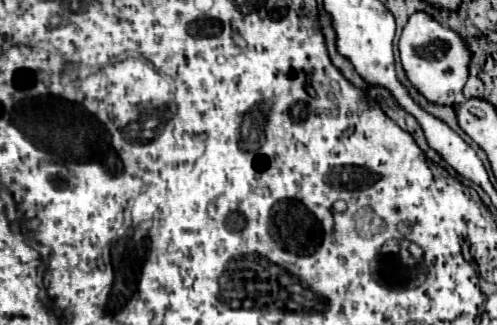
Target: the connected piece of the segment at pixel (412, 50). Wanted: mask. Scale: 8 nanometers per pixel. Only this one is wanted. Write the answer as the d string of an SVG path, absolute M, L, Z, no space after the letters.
M416 12L410 16L408 24L402 30L402 36L398 40L398 50L406 78L428 102L438 106L460 104L458 94L468 78L470 52L458 34L440 26L428 14Z

